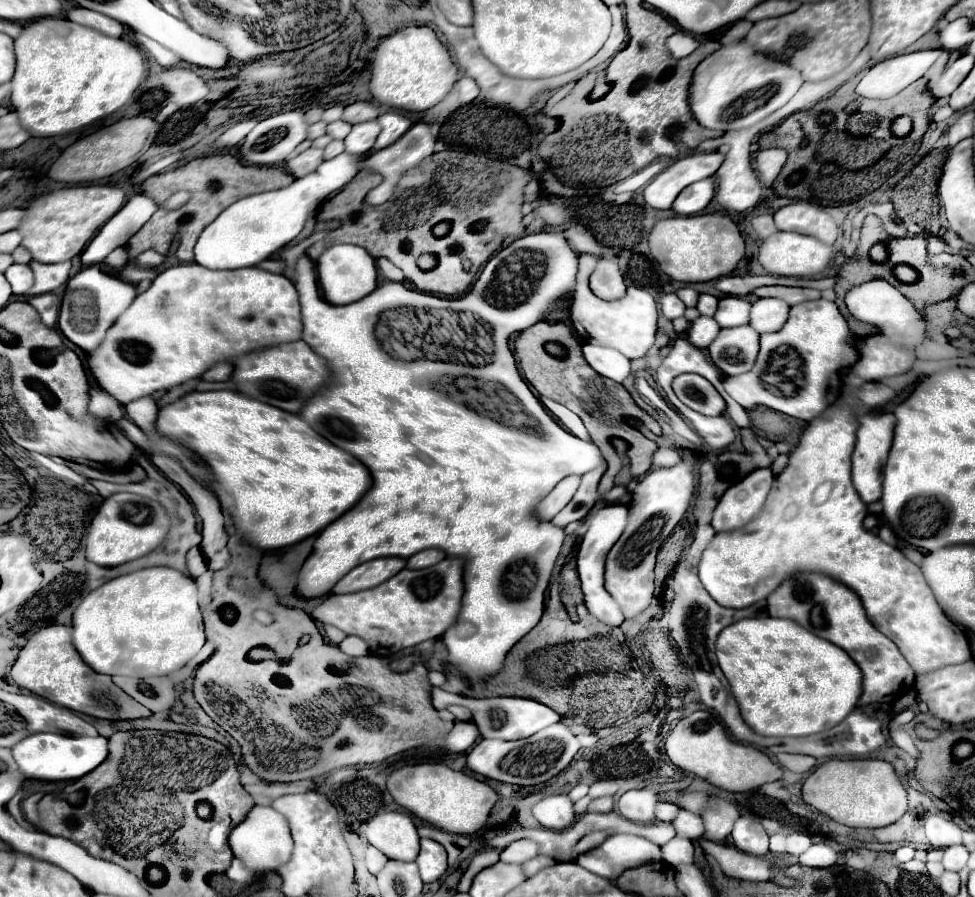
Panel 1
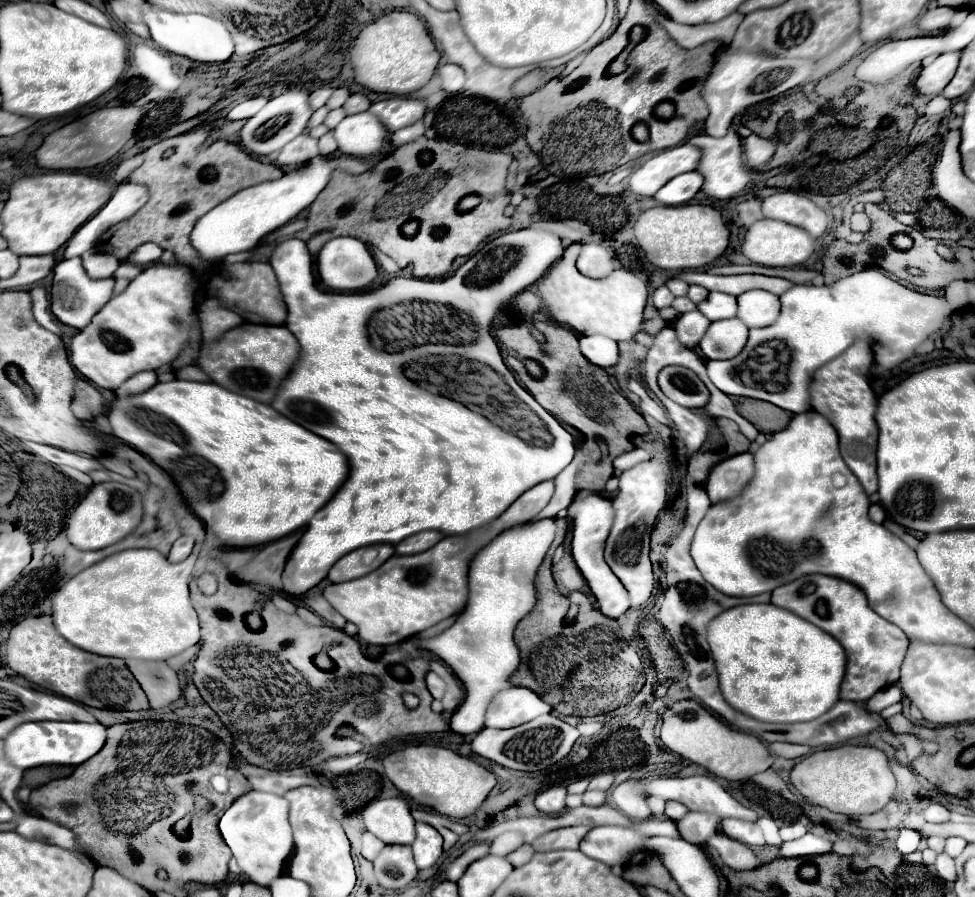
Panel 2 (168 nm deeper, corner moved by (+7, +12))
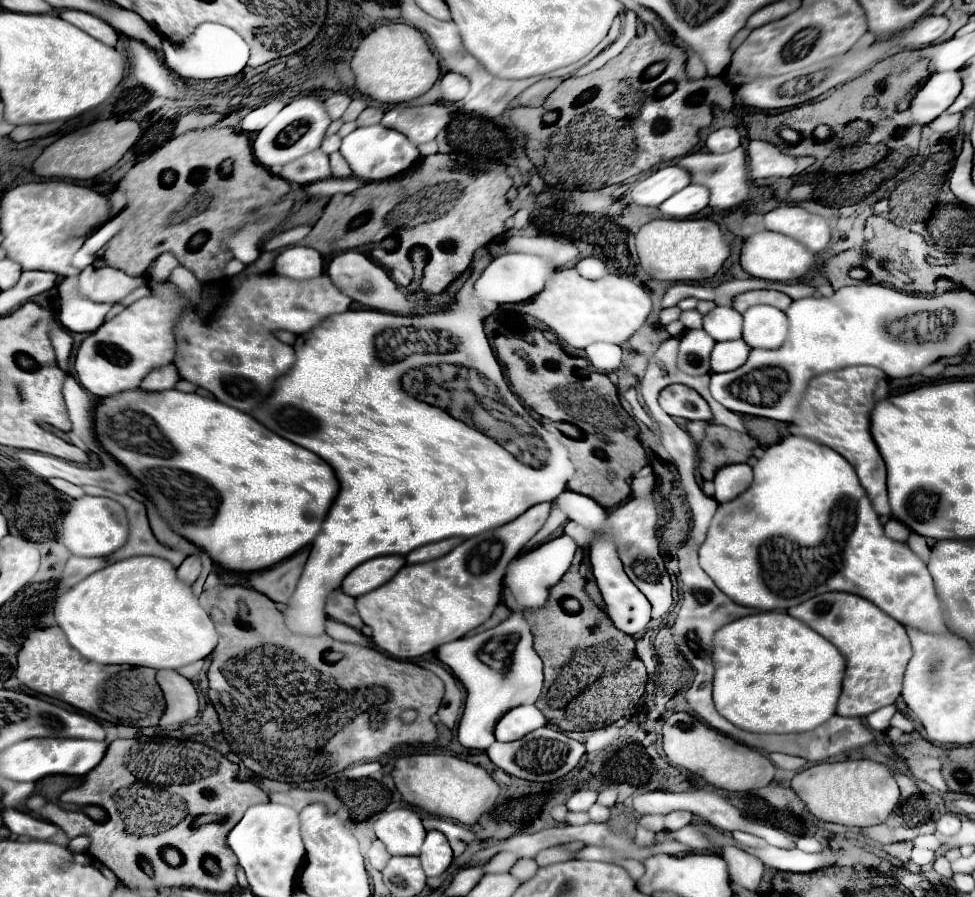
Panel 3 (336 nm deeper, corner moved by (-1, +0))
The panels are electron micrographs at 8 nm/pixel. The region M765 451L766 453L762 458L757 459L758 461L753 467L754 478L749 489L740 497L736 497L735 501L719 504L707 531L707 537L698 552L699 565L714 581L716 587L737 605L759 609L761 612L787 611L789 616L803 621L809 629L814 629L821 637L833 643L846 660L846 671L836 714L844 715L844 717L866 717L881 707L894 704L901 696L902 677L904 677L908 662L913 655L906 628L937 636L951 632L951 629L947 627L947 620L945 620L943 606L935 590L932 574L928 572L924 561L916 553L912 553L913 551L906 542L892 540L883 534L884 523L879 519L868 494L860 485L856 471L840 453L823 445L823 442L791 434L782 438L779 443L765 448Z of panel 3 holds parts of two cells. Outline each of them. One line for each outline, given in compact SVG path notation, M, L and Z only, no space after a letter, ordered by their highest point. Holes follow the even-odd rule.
M791 434L782 438L779 443L765 448L765 451L766 453L764 453L762 458L757 459L758 461L753 467L754 478L749 489L742 493L740 497L736 497L735 501L719 504L707 531L707 537L705 537L705 541L698 552L700 567L714 581L716 587L722 593L725 593L737 605L759 609L761 612L771 612L787 611L788 608L798 606L798 604L807 599L812 599L812 597L821 593L846 592L872 601L877 608L880 608L886 615L892 617L893 620L896 620L897 623L900 623L905 628L916 629L924 633L936 634L937 636L951 632L951 629L947 627L943 606L936 593L934 580L932 580L932 574L928 572L928 567L916 553L912 553L913 551L911 551L906 542L892 540L886 534L883 534L884 523L879 519L879 515L874 510L868 494L860 485L856 471L844 459L844 456L834 451L834 449L823 445L823 442Z
M826 592L807 599L787 609L788 615L803 621L809 629L814 629L821 637L833 643L846 660L846 671L842 691L836 708L837 715L844 717L866 717L881 707L887 707L901 696L902 677L904 677L913 650L906 628L884 611L877 608L872 601L846 592Z

